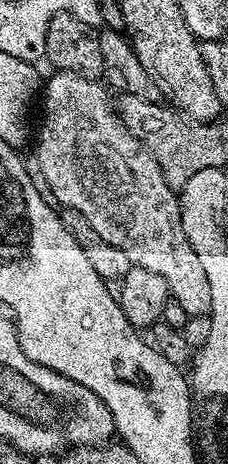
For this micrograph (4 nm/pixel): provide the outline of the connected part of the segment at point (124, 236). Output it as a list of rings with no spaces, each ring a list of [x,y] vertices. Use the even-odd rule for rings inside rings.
[[[58,70],[50,74],[52,76],[48,80],[46,77],[41,92],[42,98],[44,96],[43,125],[39,128],[37,153],[42,173],[60,205],[86,218],[89,226],[93,226],[109,246],[125,250],[134,267],[161,274],[171,291],[170,299],[180,303],[185,314],[191,318],[206,317],[211,311],[209,277],[201,266],[201,258],[197,258],[197,250],[193,250],[193,246],[189,246],[189,238],[185,238],[176,189],[165,182],[165,174],[161,174],[161,166],[157,166],[147,145],[120,122],[116,105],[107,97],[108,89],[99,80]]]

